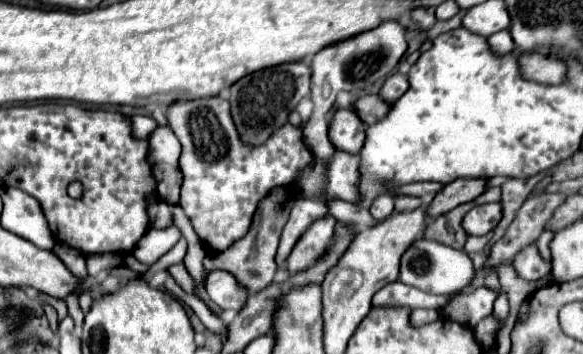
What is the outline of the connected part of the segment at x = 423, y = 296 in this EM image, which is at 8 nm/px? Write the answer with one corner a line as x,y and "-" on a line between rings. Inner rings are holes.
399,280
385,284
381,290
373,296
373,306
407,306
411,310
415,308
443,308
451,296
433,296
427,292
421,292
413,286
407,286

